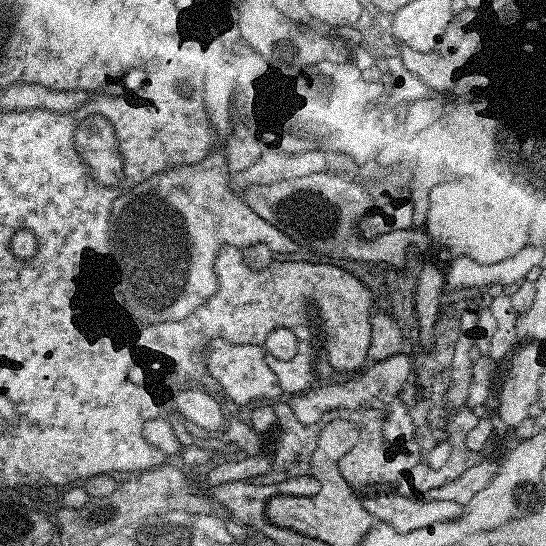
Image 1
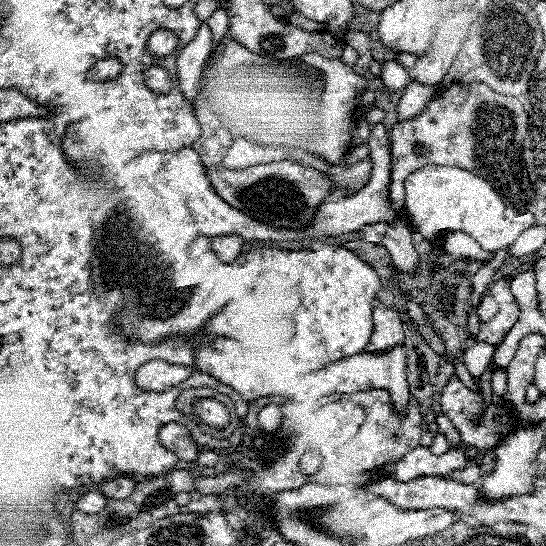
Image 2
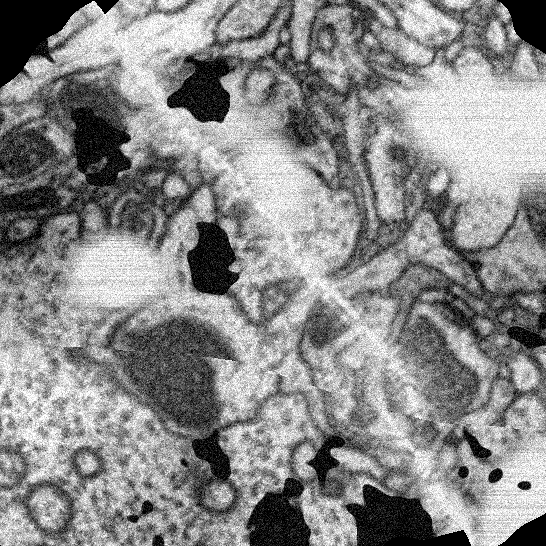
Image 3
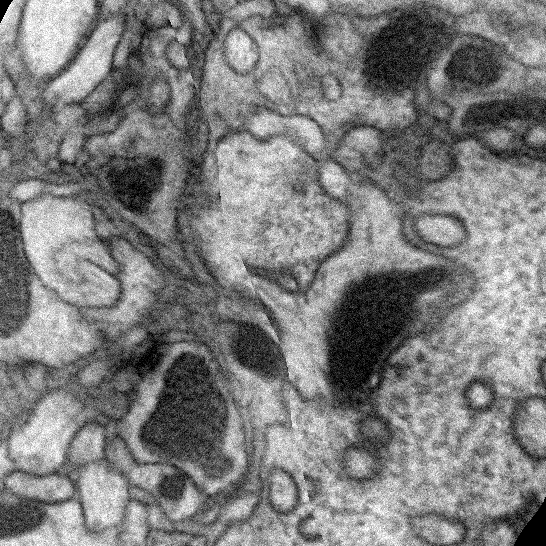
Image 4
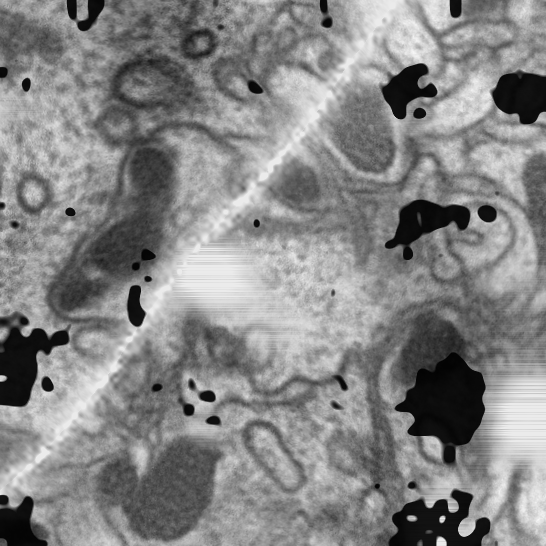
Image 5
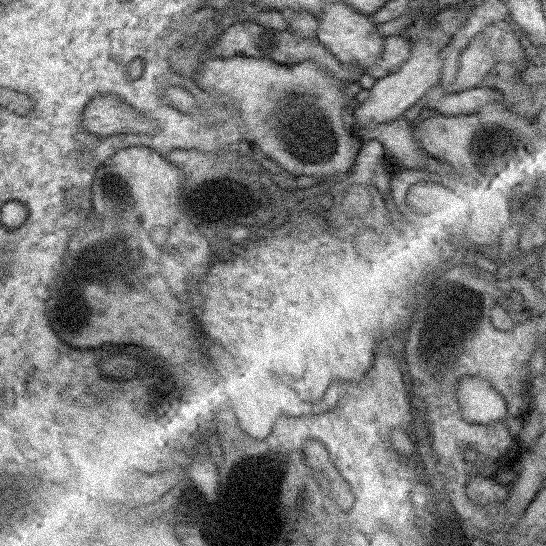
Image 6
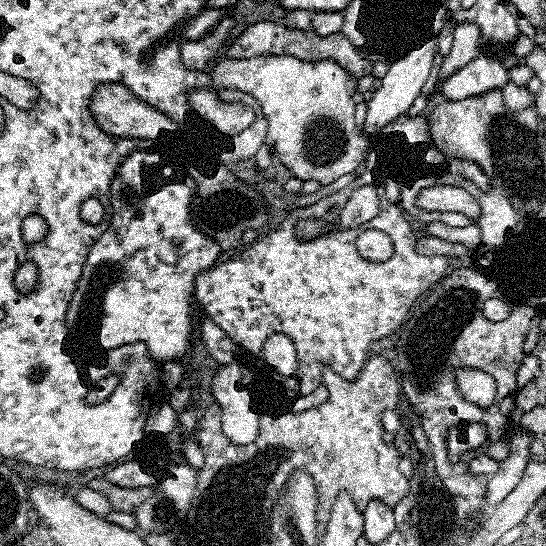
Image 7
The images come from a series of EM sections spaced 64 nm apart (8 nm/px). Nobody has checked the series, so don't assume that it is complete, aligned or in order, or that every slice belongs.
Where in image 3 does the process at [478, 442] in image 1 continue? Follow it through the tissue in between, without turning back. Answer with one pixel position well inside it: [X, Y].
[408, 79]

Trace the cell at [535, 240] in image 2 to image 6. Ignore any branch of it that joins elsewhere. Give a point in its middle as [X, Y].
[533, 236]

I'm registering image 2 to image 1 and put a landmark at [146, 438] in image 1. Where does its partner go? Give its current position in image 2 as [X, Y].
[157, 443]

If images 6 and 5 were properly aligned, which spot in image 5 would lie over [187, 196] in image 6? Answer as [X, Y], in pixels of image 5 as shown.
[230, 181]

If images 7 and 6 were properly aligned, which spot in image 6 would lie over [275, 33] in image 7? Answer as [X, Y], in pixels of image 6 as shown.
[250, 34]

